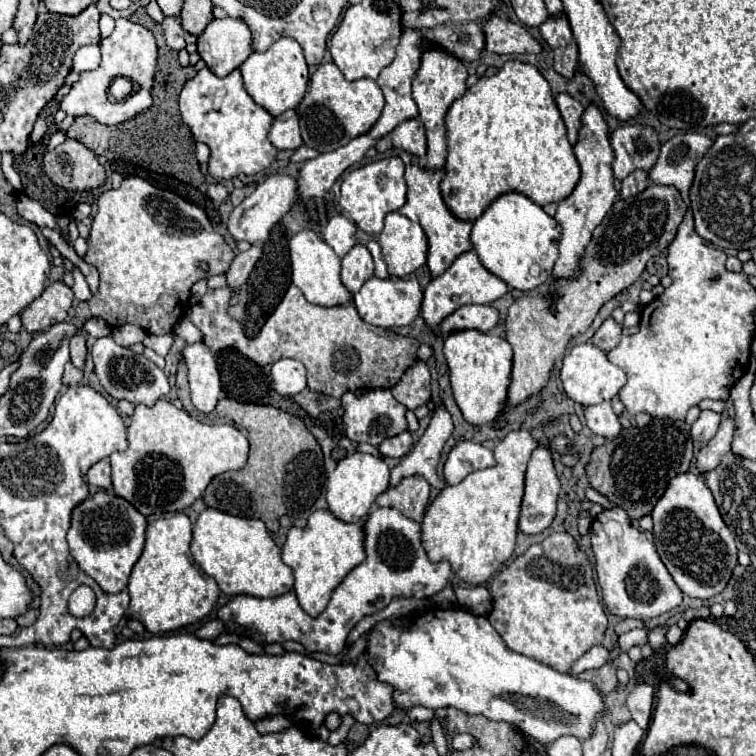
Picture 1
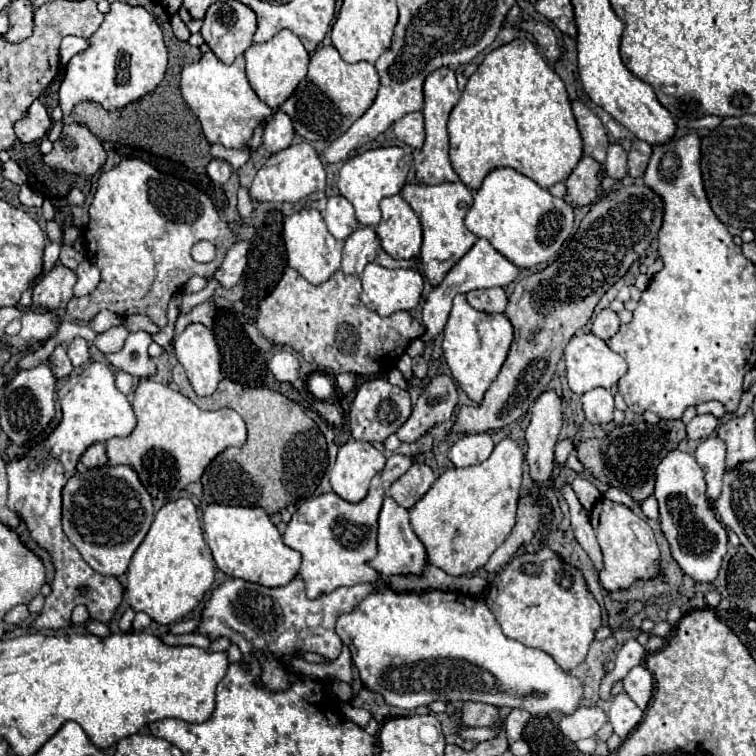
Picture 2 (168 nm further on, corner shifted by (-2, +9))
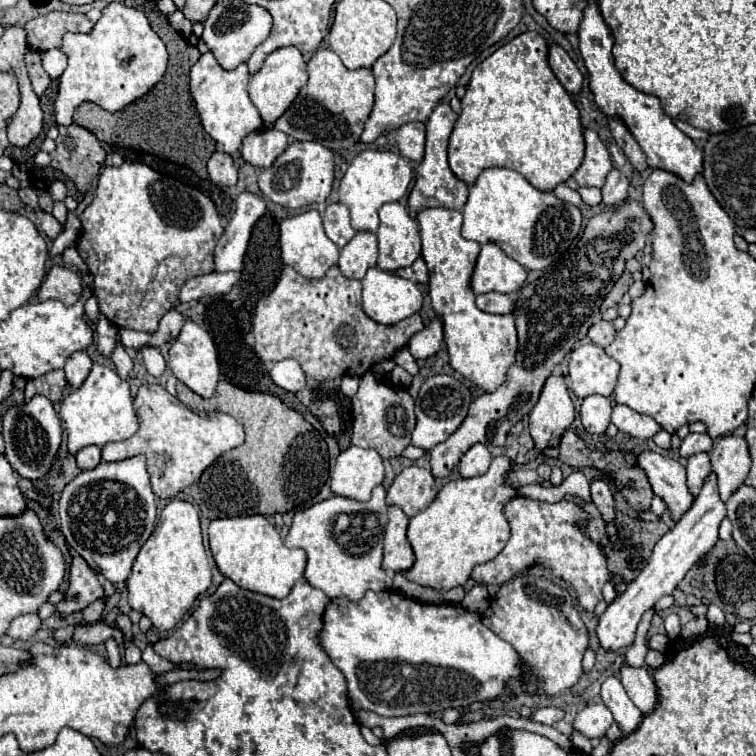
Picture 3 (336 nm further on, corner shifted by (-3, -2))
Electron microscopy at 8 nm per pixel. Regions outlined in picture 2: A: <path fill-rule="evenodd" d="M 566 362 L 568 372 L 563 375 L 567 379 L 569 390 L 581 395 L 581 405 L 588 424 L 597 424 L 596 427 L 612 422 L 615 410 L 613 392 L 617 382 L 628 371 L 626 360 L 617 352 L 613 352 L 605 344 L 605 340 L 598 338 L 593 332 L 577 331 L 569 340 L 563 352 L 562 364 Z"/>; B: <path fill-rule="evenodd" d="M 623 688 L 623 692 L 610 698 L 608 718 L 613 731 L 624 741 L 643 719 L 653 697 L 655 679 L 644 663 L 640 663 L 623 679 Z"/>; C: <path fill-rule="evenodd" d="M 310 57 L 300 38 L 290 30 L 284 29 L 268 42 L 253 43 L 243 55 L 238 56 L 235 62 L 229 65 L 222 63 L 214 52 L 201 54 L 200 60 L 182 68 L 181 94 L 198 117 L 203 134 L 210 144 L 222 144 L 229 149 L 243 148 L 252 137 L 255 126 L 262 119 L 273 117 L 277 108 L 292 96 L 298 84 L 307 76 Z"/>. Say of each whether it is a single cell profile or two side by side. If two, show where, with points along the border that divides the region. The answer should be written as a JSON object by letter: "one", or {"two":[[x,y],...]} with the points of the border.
{"A":{"two":[[612,390],[598,386],[580,394]]},"B":{"two":[[625,690],[625,693],[644,711]]},"C":{"two":[[243,54],[245,59],[244,71],[249,86],[274,111]]}}

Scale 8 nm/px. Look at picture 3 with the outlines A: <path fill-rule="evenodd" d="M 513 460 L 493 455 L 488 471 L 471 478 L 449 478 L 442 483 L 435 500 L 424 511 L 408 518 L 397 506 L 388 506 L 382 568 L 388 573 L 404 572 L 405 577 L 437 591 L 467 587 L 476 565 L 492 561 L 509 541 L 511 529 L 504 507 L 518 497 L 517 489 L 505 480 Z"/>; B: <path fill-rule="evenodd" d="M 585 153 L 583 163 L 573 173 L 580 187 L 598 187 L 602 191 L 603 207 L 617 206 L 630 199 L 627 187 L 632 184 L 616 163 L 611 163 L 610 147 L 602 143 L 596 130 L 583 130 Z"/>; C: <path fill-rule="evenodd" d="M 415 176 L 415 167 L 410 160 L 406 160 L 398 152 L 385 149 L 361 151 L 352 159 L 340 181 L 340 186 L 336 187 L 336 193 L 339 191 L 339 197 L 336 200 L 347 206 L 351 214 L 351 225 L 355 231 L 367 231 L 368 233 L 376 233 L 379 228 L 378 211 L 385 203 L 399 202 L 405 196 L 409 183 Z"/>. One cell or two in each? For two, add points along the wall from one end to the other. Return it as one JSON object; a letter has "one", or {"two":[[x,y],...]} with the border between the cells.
{"A":{"two":[[410,518],[406,528],[406,539],[412,548],[414,561],[407,570],[403,571]]},"B":{"two":[[615,165],[606,174],[602,188]]},"C":"one"}

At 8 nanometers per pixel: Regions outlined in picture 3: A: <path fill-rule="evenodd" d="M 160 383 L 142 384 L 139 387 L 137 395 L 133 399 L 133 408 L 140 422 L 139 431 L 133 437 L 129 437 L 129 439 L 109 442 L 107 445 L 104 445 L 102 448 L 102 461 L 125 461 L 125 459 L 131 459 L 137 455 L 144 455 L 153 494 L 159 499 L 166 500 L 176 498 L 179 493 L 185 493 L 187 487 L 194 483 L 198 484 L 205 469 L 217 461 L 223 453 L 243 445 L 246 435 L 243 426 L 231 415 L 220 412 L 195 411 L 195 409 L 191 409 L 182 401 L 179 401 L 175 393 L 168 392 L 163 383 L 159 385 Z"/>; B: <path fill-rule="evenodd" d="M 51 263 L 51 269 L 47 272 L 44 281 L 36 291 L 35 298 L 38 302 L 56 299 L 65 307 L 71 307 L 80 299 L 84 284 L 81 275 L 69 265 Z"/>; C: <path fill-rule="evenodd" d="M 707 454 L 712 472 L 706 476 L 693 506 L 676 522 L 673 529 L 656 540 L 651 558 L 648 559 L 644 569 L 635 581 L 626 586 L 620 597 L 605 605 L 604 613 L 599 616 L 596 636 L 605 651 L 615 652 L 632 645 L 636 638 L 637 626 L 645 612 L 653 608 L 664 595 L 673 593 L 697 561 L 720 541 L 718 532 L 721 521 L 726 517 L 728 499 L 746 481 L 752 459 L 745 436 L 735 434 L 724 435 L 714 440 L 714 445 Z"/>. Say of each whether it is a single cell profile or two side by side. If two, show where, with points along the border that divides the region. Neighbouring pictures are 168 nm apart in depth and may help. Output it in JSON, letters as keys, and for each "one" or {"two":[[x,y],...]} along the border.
{"A":"one","B":"one","C":{"two":[[712,472],[716,475],[719,496],[726,503]]}}

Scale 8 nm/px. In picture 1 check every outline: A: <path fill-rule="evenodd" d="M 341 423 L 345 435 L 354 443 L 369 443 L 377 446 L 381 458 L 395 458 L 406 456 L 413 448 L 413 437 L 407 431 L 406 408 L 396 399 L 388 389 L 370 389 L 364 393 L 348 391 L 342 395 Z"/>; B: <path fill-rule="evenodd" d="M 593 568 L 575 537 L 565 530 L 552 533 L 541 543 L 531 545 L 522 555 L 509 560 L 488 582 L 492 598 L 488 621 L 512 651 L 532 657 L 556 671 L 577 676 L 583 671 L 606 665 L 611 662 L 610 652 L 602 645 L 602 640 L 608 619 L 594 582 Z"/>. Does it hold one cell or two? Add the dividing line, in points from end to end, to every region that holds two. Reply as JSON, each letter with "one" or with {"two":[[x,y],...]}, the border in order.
{"A":{"two":[[405,430],[385,438],[377,446]]},"B":{"two":[[601,644],[594,644],[586,650],[569,667],[569,672]]}}

